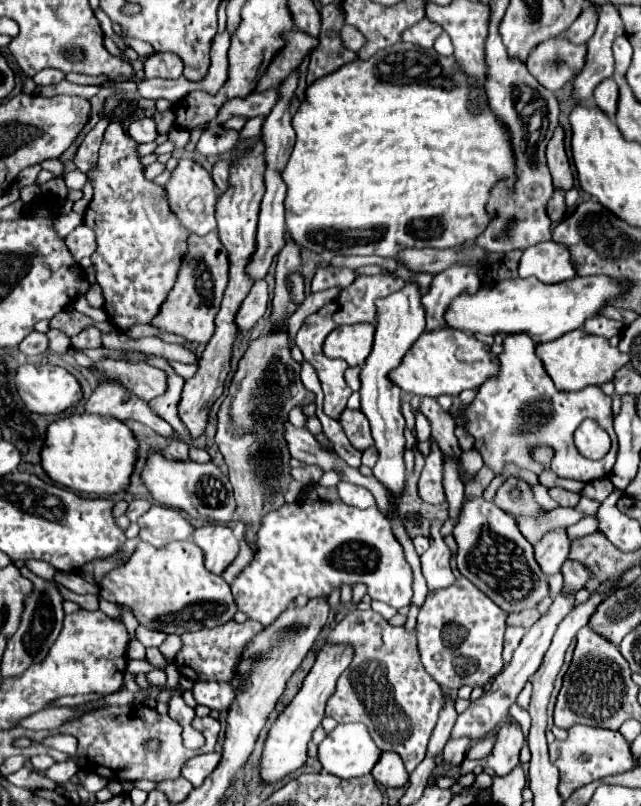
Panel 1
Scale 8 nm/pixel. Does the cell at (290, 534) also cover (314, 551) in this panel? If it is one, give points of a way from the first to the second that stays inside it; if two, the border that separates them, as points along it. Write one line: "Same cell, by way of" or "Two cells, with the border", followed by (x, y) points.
Same cell, by way of (290, 545), (315, 555)

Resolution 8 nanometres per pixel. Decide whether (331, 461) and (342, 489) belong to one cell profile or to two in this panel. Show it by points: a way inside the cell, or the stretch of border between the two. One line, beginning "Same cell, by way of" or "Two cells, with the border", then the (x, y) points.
Two cells, with the border (340, 481), (356, 484), (357, 486), (362, 486), (363, 488), (366, 488), (375, 497), (376, 505)

